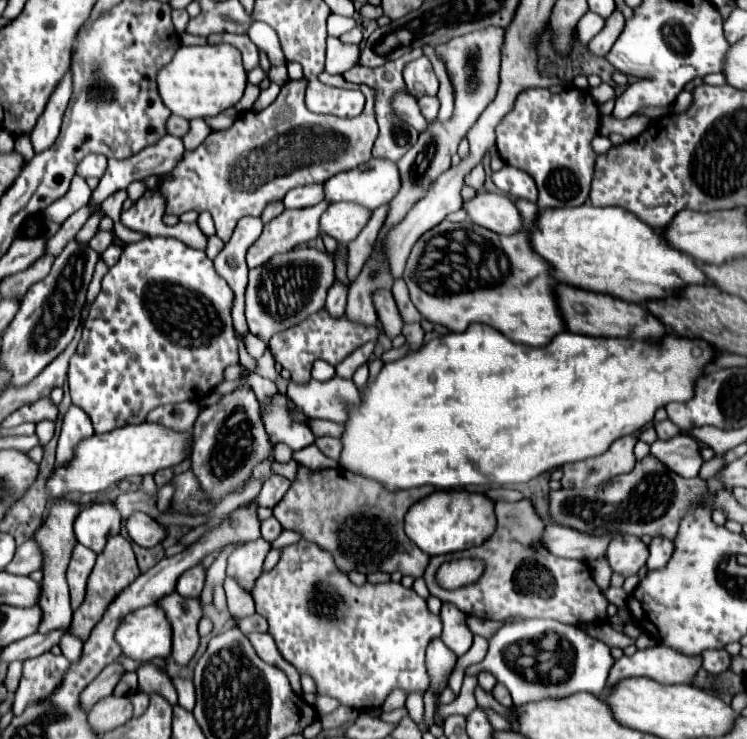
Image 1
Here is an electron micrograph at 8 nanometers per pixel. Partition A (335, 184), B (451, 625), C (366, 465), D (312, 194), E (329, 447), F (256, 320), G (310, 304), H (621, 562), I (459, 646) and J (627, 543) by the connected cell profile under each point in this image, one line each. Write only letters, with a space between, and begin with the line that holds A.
A
B I
C
D
E
F G
H J

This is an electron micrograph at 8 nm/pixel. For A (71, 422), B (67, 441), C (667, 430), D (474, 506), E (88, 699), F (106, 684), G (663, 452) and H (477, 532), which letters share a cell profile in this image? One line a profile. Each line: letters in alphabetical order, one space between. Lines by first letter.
A B
C
D H
E F
G

